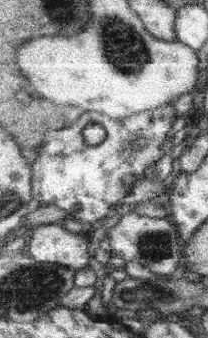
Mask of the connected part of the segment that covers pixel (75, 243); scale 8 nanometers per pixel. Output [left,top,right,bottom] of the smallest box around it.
[28,222,92,272]

